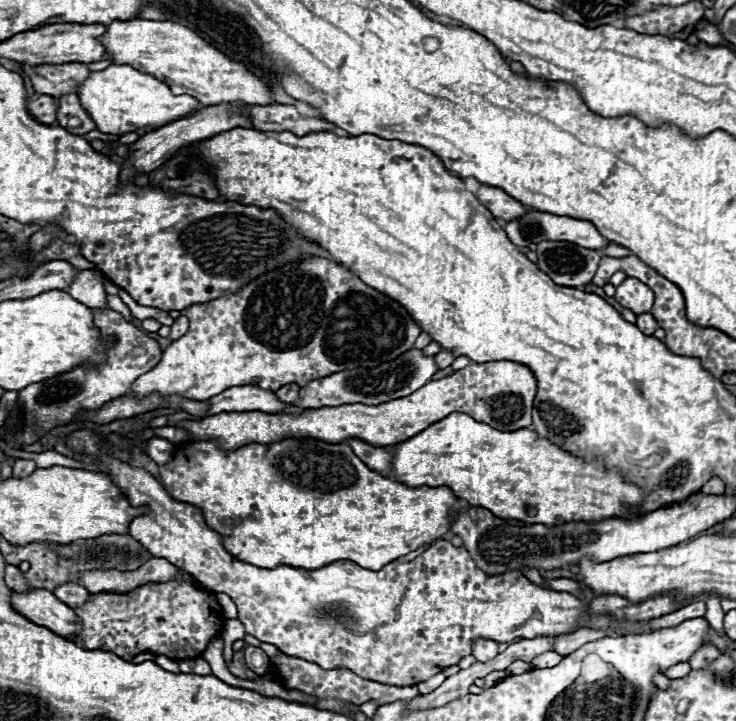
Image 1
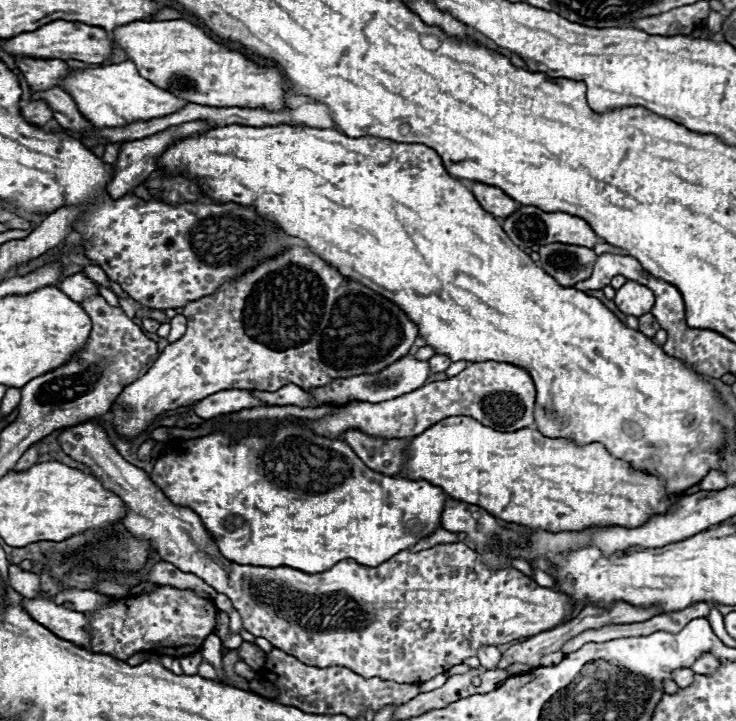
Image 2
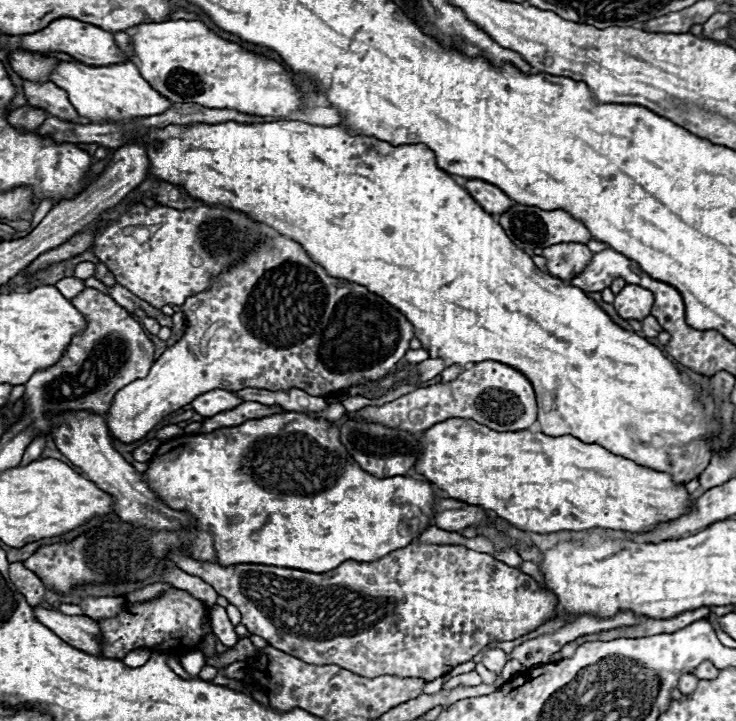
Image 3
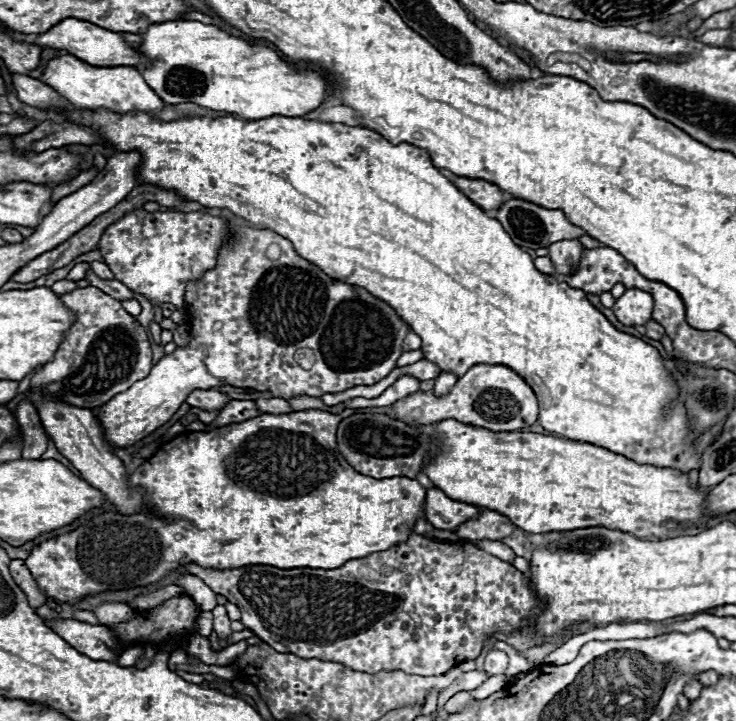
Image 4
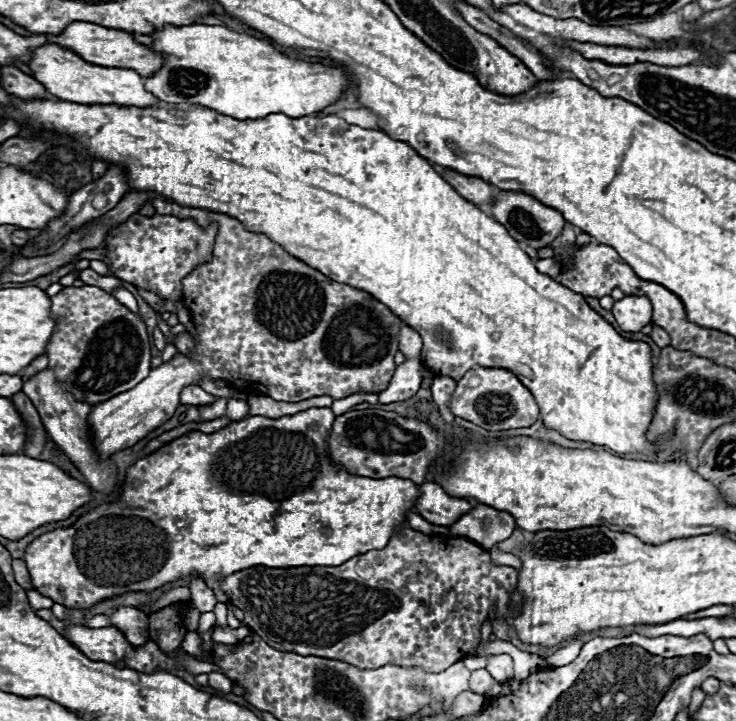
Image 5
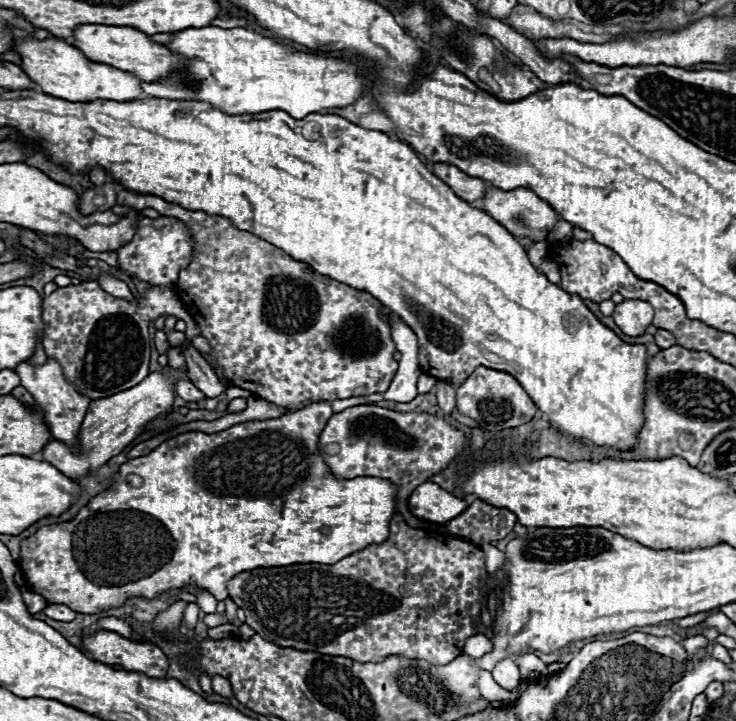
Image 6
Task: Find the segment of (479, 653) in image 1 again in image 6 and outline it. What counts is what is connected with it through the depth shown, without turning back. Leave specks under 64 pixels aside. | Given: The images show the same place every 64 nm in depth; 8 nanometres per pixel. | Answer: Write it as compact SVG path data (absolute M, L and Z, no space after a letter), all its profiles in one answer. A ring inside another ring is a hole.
M502 660L500 664L496 664L496 668L492 670L492 676L504 690L514 690L516 686L522 684L520 670L512 660Z

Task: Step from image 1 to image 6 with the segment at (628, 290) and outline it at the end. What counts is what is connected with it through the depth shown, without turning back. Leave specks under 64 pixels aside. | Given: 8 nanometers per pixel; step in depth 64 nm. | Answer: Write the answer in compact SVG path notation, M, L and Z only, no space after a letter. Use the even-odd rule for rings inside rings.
M624 300L616 306L612 318L626 336L642 336L652 326L654 308L644 300Z

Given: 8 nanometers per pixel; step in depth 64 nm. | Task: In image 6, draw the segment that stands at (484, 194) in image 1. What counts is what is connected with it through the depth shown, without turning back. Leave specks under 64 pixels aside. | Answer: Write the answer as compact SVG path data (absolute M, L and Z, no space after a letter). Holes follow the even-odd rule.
M428 162L430 170L440 178L444 180L458 198L462 200L480 200L484 198L484 192L486 192L486 184L484 180L480 178L474 178L474 176L468 176L464 174L462 170L458 170L456 166L452 164L444 164L444 162Z

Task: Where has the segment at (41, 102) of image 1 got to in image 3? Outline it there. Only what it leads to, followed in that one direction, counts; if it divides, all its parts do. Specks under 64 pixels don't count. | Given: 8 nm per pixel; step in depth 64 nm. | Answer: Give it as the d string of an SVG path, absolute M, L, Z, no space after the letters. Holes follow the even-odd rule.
M24 106L24 108L16 108L16 110L10 110L10 114L6 116L6 120L10 122L10 126L14 128L20 128L20 130L36 130L42 122L44 122L44 110L40 108L30 108L30 106Z

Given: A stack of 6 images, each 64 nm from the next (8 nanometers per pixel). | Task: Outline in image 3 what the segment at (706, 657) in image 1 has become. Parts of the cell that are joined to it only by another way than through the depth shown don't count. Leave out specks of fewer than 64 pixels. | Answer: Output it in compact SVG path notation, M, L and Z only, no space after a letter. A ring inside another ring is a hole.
M700 664L700 668L696 668L694 674L700 680L714 680L718 676L718 668L714 664Z

